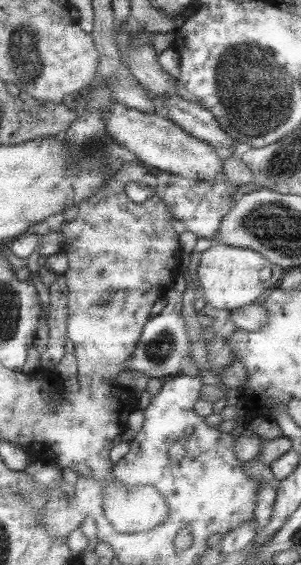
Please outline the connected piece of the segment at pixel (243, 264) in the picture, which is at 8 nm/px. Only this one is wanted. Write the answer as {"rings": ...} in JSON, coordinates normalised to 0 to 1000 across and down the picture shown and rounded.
{"rings":[[[708,428],[691,441],[664,448],[654,488],[664,522],[684,533],[684,545],[767,547],[831,540],[870,517],[890,517],[924,504],[940,474],[884,462],[870,451],[834,441],[738,434]]]}

